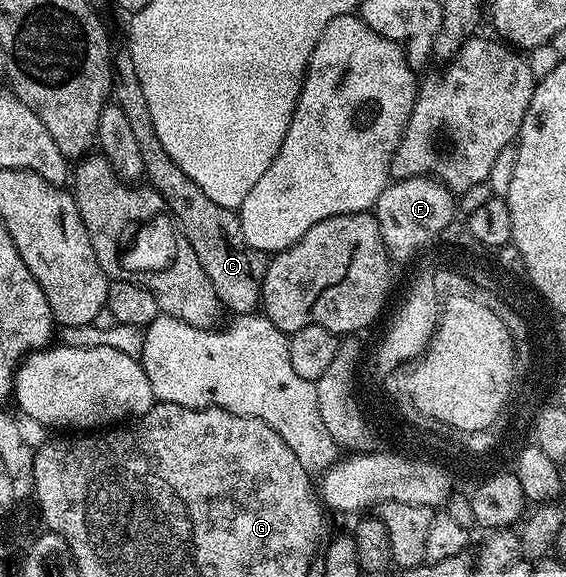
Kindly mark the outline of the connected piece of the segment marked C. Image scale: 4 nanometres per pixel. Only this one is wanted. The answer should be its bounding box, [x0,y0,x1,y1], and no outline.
[111,50,267,315]

